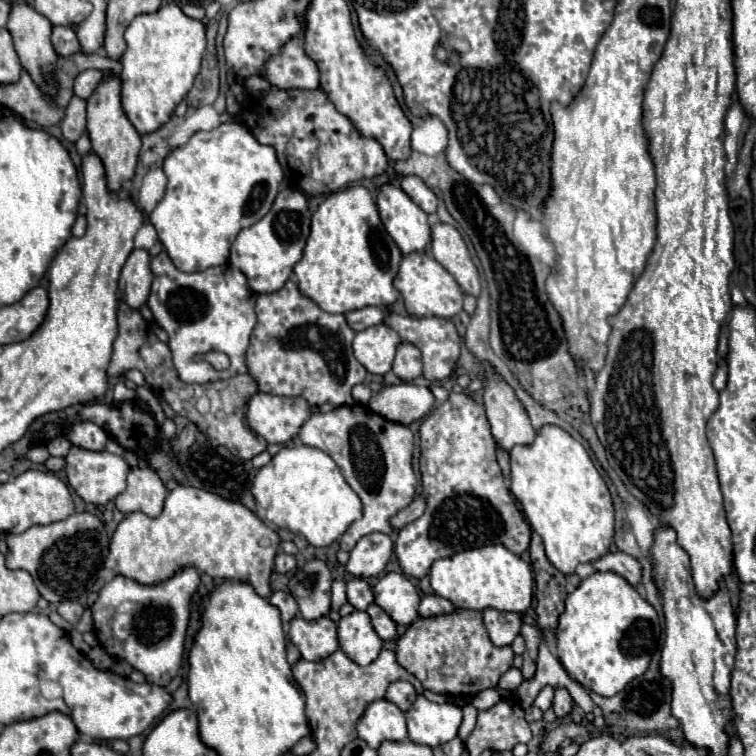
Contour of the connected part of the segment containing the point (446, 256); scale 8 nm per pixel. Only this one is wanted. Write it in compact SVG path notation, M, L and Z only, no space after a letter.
M448 223L432 225L430 253L434 255L434 259L440 265L444 265L452 273L452 277L462 287L462 291L478 297L478 293L480 293L478 271L470 259L468 247L456 227L452 227Z

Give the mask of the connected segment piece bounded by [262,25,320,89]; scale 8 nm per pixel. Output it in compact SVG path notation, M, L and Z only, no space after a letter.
M304 25L298 35L284 43L280 53L272 55L264 63L264 79L270 85L284 89L310 89L312 85L319 87L320 74L318 67L304 51Z

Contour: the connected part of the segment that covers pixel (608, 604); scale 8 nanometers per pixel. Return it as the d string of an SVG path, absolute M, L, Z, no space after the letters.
M596 571L566 597L566 609L556 627L556 653L574 681L602 697L612 697L632 679L644 675L660 633L654 607L624 577Z

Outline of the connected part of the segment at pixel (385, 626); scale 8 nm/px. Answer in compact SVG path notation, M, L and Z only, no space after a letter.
M370 605L368 609L366 609L366 613L370 615L370 621L372 621L372 625L374 625L374 631L378 633L378 637L380 639L392 639L392 637L396 637L396 623L378 607L378 605Z

